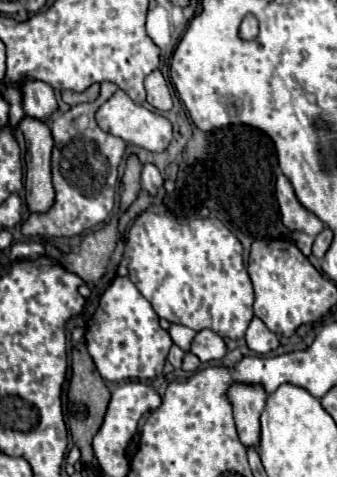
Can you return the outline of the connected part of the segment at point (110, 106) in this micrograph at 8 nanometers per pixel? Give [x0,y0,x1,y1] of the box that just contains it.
[96,89,172,151]

